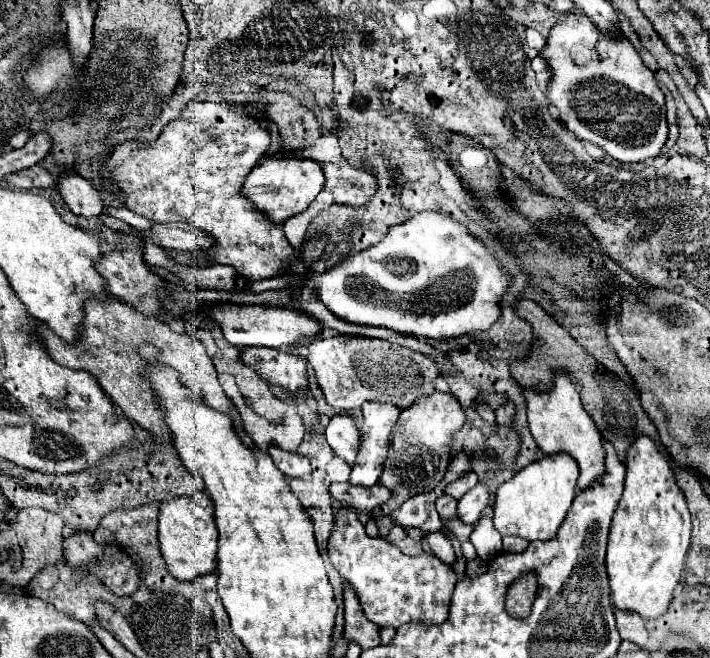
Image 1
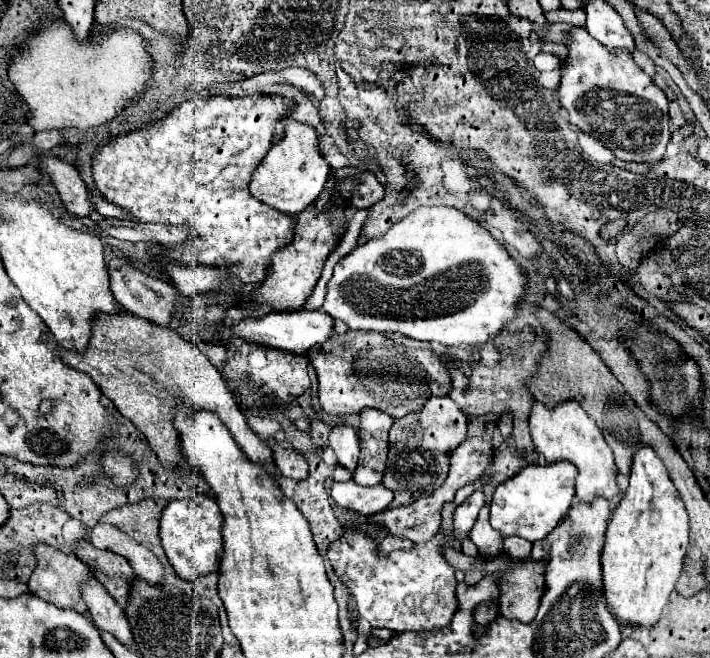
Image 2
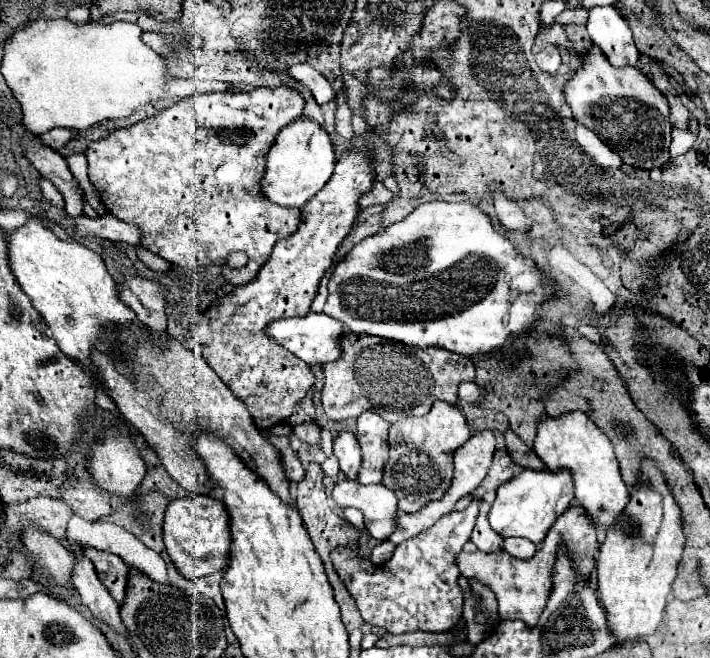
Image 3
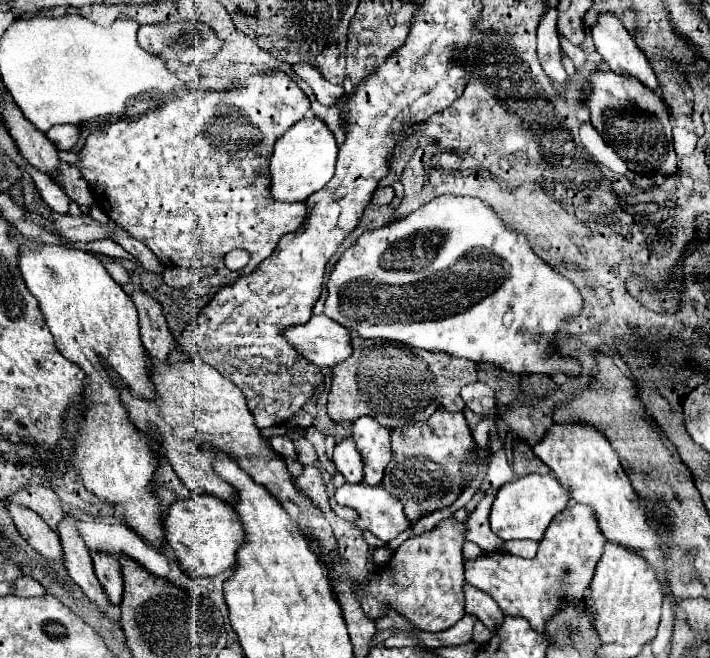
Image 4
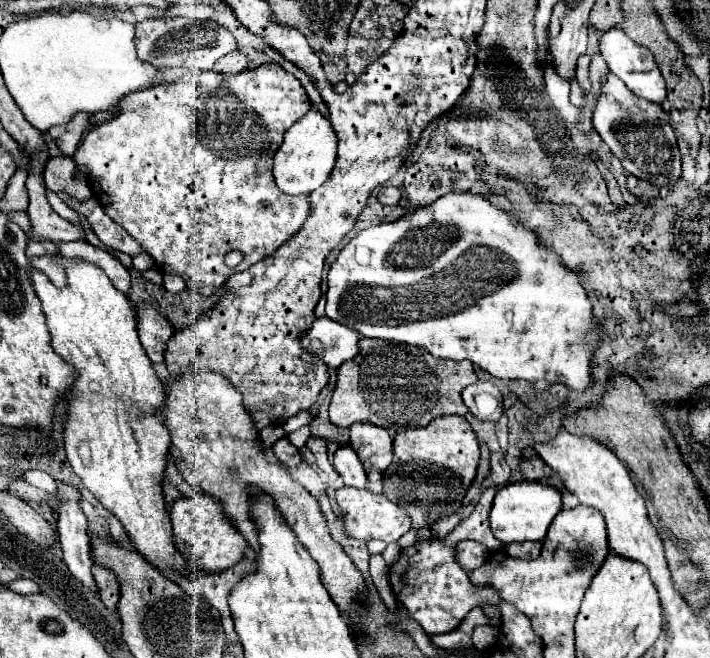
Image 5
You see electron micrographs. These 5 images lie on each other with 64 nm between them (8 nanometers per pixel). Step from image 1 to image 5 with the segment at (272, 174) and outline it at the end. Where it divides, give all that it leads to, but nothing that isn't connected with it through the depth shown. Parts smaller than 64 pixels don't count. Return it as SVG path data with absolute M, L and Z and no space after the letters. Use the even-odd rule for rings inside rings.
M310 110L304 118L300 118L286 130L284 142L274 154L272 172L276 186L280 188L280 192L288 196L302 196L302 194L308 196L310 192L320 188L324 180L328 180L328 174L334 168L334 160L336 160L336 134L332 132L332 126L324 114L320 114L318 110Z

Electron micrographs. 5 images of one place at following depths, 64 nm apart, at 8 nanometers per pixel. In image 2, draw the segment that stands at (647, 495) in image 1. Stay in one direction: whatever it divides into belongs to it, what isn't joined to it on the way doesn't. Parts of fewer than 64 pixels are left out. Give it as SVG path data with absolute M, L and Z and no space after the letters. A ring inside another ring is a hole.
M650 444L636 448L630 468L630 484L612 512L602 550L604 598L618 622L652 626L682 572L688 548L688 514L664 462Z

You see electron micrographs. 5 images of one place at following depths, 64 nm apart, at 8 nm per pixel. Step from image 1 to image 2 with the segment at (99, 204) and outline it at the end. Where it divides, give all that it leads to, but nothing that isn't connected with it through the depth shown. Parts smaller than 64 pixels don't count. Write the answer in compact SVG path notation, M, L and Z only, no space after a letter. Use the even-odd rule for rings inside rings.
M44 158L40 166L52 178L62 198L62 204L66 206L68 212L76 216L90 216L96 210L84 180L80 178L78 170L72 164L66 164L58 158Z

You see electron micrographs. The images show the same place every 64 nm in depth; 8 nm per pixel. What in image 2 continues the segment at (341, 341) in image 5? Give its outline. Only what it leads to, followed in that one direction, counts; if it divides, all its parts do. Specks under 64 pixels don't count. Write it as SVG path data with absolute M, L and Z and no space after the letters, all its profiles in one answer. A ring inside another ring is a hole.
M300 308L298 312L268 312L268 316L264 318L260 316L260 320L240 320L240 324L236 324L236 334L244 336L250 342L266 344L294 354L306 354L310 348L324 344L330 338L332 328L334 328L334 320L324 310L312 312Z

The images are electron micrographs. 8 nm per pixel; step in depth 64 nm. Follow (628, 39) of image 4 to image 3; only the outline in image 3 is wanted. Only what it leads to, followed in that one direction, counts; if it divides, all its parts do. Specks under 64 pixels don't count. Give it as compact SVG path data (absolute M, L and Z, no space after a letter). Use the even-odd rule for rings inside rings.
M592 6L586 30L590 40L600 46L600 50L610 58L614 66L628 64L640 68L640 52L634 44L632 30L614 6Z

